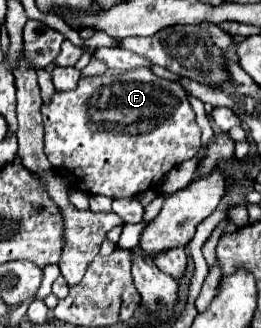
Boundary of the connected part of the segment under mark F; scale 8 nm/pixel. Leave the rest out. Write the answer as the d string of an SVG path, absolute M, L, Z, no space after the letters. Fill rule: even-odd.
M146 67L132 71L108 69L104 75L82 77L74 91L56 91L50 103L42 103L40 113L44 121L44 153L48 161L56 173L68 179L70 189L88 195L118 199L136 197L148 189L156 189L170 169L192 159L202 145L196 113L188 103L184 87L156 77Z

